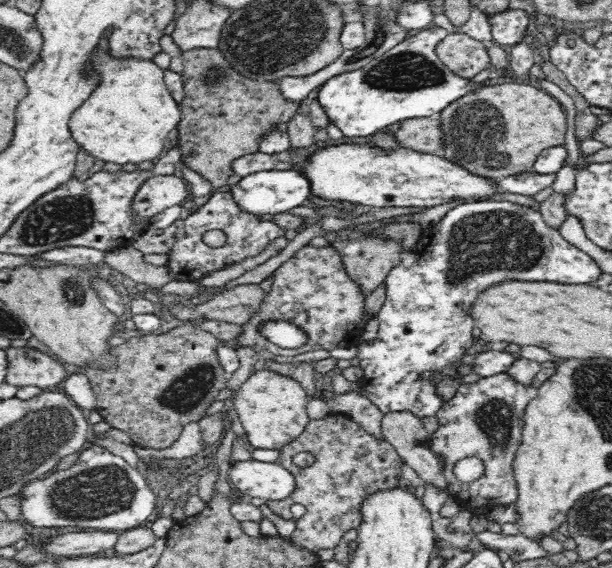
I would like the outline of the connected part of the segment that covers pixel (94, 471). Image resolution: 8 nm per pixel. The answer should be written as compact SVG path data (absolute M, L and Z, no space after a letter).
M95 444L85 449L76 464L19 487L20 518L33 528L93 528L118 531L141 527L155 510L155 494L141 474L109 449Z

